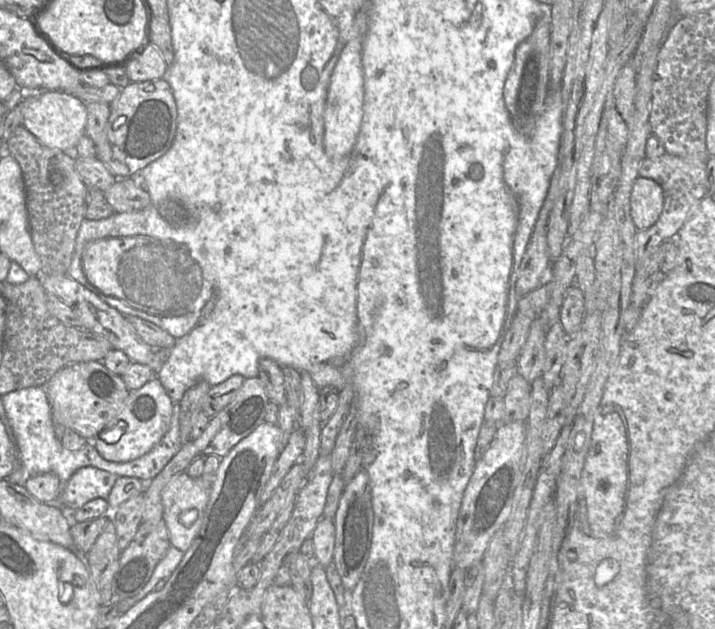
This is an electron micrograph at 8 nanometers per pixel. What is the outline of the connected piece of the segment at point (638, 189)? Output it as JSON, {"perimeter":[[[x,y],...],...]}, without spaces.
{"perimeter":[[[638,176],[632,185],[630,210],[637,230],[651,227],[659,218],[664,205],[663,189],[651,178]]]}

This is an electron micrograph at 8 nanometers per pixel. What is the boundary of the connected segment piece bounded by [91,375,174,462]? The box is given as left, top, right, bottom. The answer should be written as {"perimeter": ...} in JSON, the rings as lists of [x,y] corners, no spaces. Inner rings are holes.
{"perimeter":[[[157,375],[137,390],[130,391],[117,415],[91,442],[98,453],[111,462],[128,462],[148,453],[169,428],[173,401]]]}

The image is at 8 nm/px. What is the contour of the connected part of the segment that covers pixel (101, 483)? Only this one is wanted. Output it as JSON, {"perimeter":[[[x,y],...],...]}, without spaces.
{"perimeter":[[[82,467],[63,484],[60,504],[63,509],[76,511],[95,498],[107,500],[118,477],[96,467]]]}

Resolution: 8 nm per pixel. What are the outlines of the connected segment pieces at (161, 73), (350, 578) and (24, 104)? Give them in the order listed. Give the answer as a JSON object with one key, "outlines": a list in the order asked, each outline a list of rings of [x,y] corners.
{"outlines":[[[[149,42],[143,49],[136,51],[132,61],[126,68],[126,73],[131,82],[159,80],[166,77],[168,66],[159,49]]],[[[363,467],[345,485],[334,520],[335,546],[333,561],[344,589],[348,592],[351,592],[357,585],[368,560],[372,541],[373,519],[371,480],[368,471]]],[[[62,91],[26,93],[20,101],[25,127],[43,145],[64,152],[73,152],[79,139],[86,134],[87,109],[83,101]]]]}

